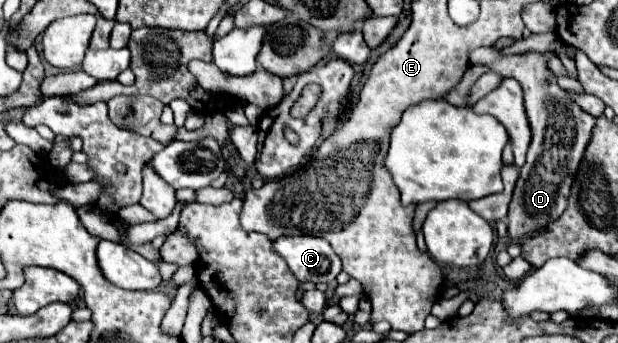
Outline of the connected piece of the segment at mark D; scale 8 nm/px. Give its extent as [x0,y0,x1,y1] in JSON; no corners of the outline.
[470,49,596,241]

